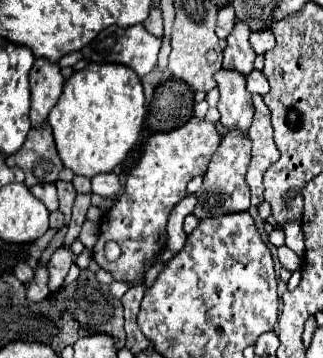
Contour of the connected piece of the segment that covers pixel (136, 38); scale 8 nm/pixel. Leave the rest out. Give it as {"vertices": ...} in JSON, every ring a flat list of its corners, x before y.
{"vertices":[[143,24,131,28,109,26,91,42,91,60,99,64,119,62,133,68,139,76,145,76,155,68,159,48,161,40,147,34]]}

